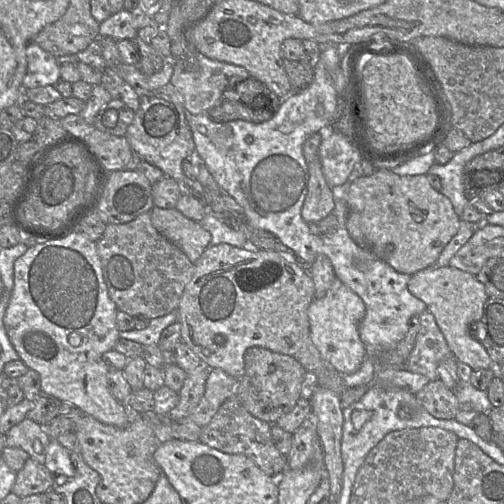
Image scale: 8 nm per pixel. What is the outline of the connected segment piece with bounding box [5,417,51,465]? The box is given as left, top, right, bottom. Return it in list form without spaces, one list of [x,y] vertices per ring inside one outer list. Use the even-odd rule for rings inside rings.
[[[28,417],[11,427],[5,435],[6,446],[21,448],[44,465],[50,440],[46,429]]]

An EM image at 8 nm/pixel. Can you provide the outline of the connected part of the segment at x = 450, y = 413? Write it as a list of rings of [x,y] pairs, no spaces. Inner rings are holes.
[[[439,379],[430,381],[415,396],[423,408],[437,419],[455,419],[460,410],[454,391]]]

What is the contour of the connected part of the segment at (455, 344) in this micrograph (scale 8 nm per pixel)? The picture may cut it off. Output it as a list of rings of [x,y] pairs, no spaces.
[[[431,266],[413,274],[408,282],[409,292],[424,302],[440,328],[454,358],[469,365],[473,370],[493,368],[495,363],[491,360],[486,349],[470,335],[470,326],[477,322],[483,315],[483,306],[488,299],[484,285],[475,276],[454,267]]]

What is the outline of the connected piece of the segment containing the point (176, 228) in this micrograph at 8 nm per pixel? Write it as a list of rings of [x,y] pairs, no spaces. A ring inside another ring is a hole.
[[[154,206],[149,213],[154,228],[182,250],[192,263],[209,246],[210,233],[198,222],[184,217],[176,208],[162,209]]]

